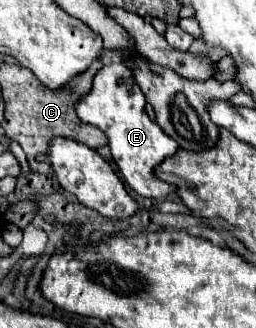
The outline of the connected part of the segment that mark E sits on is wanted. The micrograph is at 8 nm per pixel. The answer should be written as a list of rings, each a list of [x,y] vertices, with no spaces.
[[[108,50],[104,54],[107,54],[102,57],[104,66],[96,73],[94,87],[88,93],[88,97],[82,97],[78,101],[76,113],[82,123],[96,125],[106,133],[118,171],[138,195],[152,197],[152,199],[166,199],[176,191],[176,187],[158,179],[154,175],[154,169],[166,157],[174,155],[180,147],[144,113],[144,93],[138,87],[134,73],[128,67],[124,67],[118,55]]]

